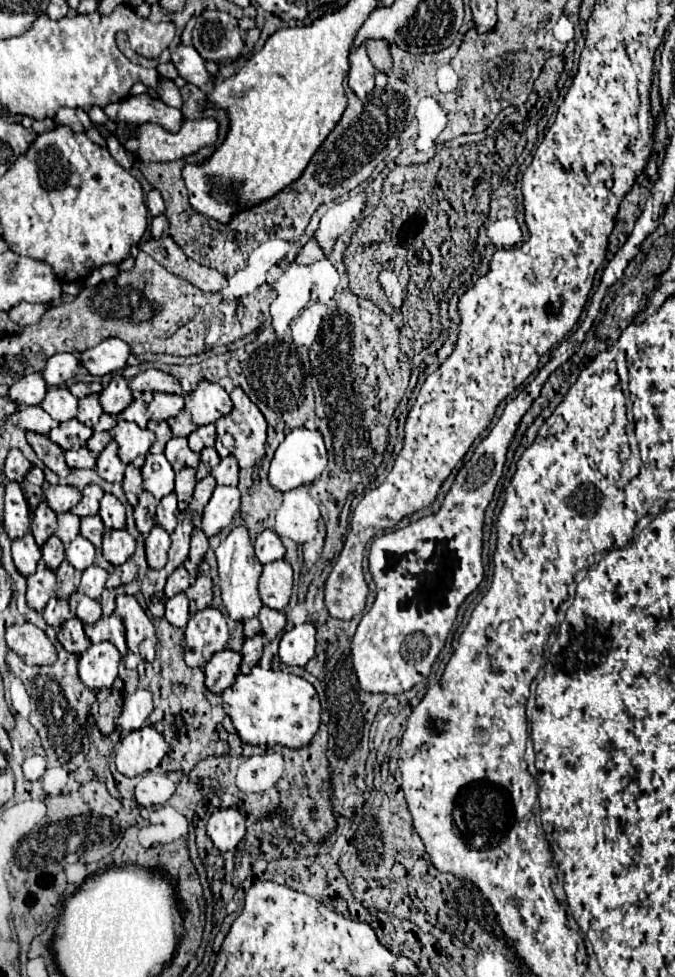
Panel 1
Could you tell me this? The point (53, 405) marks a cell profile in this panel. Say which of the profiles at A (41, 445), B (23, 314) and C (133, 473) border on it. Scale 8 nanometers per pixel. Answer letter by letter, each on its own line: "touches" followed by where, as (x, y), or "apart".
A: apart
B: apart
C: apart

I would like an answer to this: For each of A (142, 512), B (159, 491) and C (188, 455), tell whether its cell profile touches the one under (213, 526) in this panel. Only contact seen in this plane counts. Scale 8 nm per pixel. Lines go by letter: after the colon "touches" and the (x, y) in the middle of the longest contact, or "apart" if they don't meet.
A: apart
B: apart
C: apart

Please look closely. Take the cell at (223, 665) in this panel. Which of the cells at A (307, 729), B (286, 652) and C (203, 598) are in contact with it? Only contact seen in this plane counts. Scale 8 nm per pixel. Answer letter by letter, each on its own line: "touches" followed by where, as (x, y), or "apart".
A: touches (232, 683)
B: apart
C: apart

